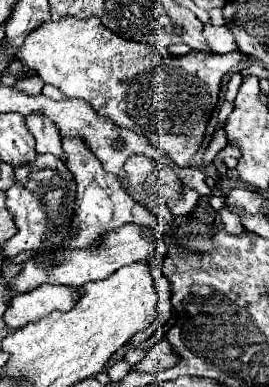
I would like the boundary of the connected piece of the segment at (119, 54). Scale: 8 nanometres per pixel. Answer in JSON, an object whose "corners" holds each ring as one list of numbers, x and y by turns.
{"corners":[[64,19,46,21,20,47,18,59,36,69,44,83,58,87,66,97,92,101,92,107,110,117,116,125,132,129,164,149,178,167,190,167,192,157,204,141,210,113,218,105,222,77,242,63,242,53,190,53,174,57,168,51,154,49,116,37,100,19,84,21]]}

